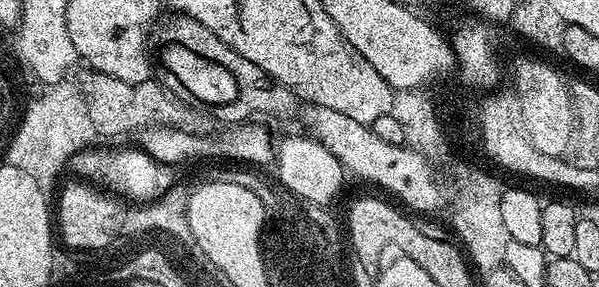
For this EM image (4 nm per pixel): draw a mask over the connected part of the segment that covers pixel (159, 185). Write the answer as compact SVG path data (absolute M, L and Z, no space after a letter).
M90 146L84 151L75 152L66 168L76 178L87 180L90 184L101 184L108 192L136 204L147 204L161 199L172 186L178 184L178 168L172 164L158 162L154 155L143 148L135 147L97 147Z

